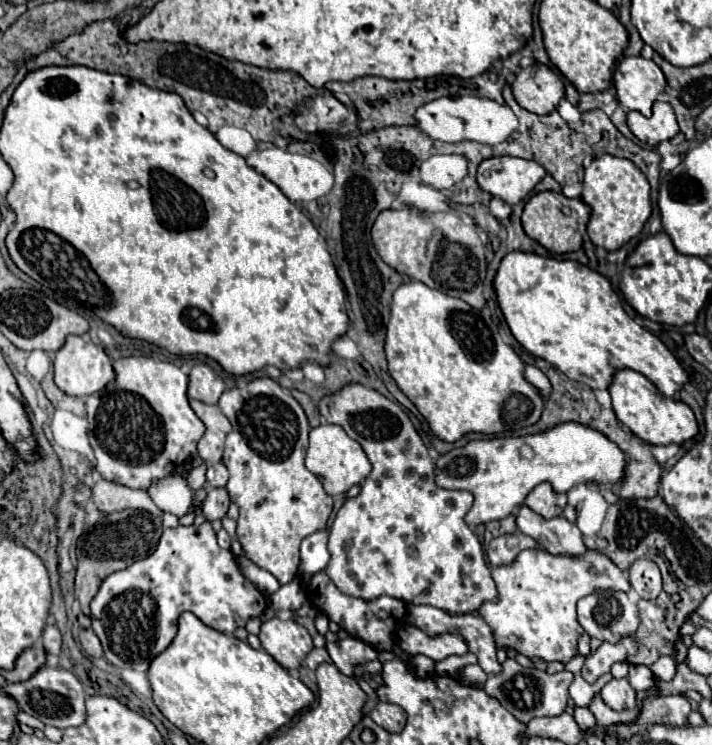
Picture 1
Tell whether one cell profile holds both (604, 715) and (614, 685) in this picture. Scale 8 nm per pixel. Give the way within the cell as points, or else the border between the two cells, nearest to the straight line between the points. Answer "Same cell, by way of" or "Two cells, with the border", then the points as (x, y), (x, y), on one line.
Two cells, with the border (600, 693), (604, 704), (618, 712), (634, 709), (637, 706), (637, 697), (639, 695)

